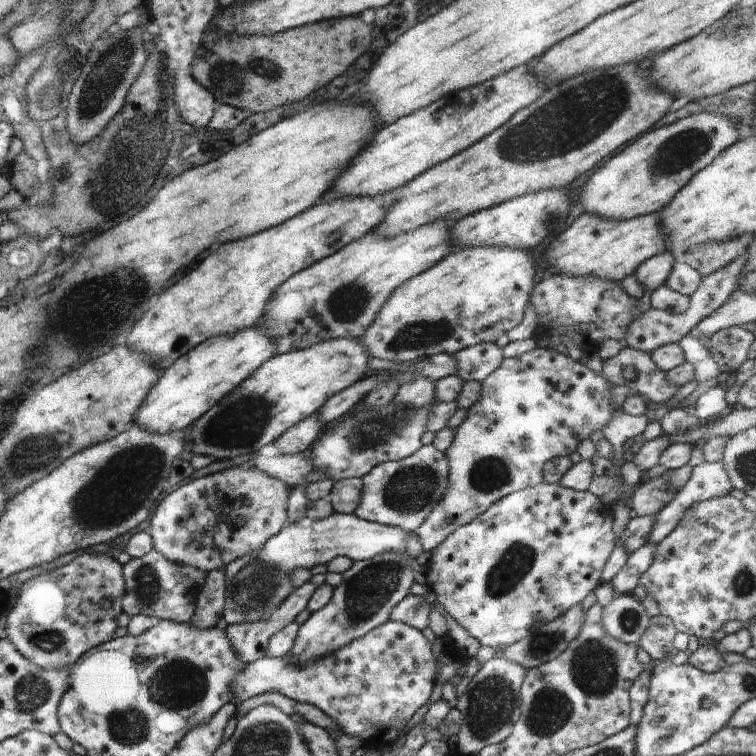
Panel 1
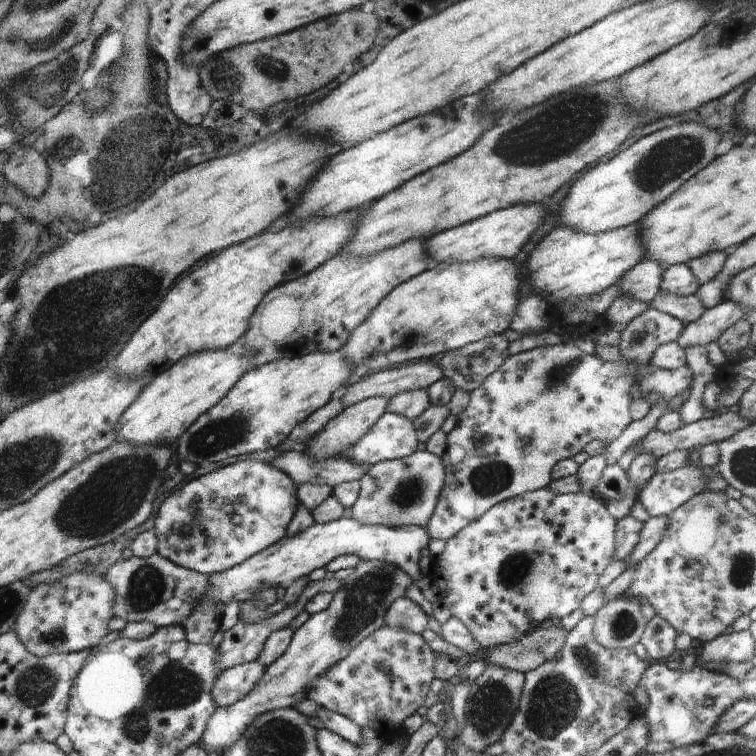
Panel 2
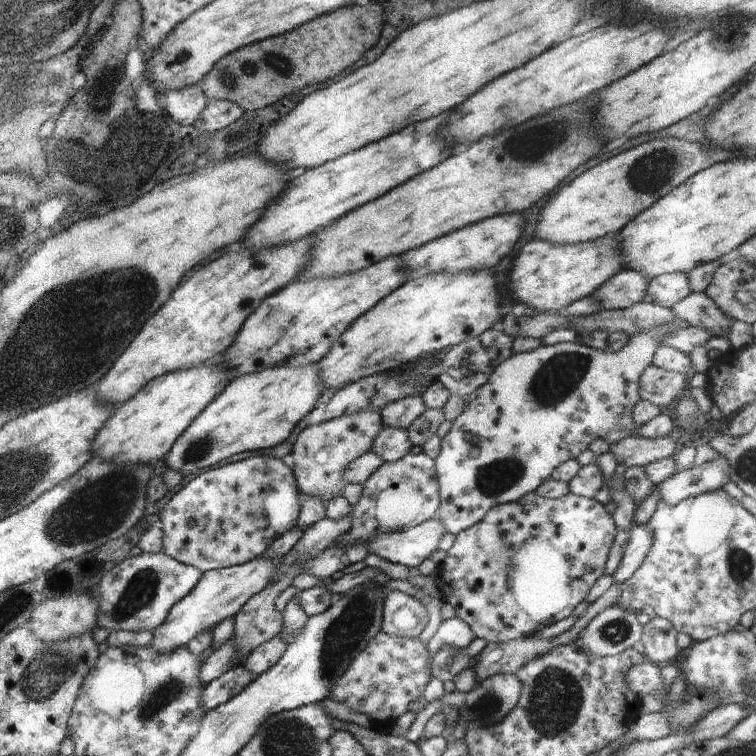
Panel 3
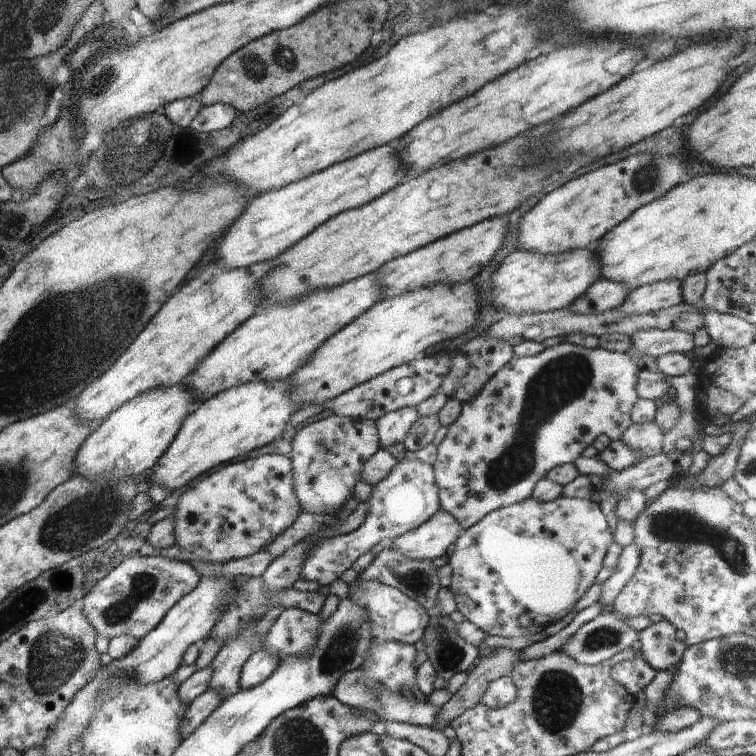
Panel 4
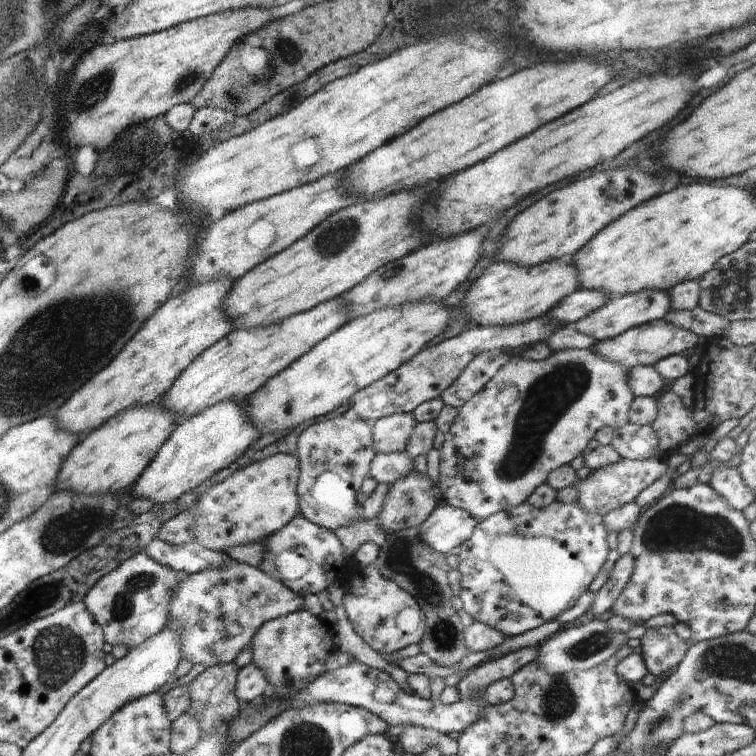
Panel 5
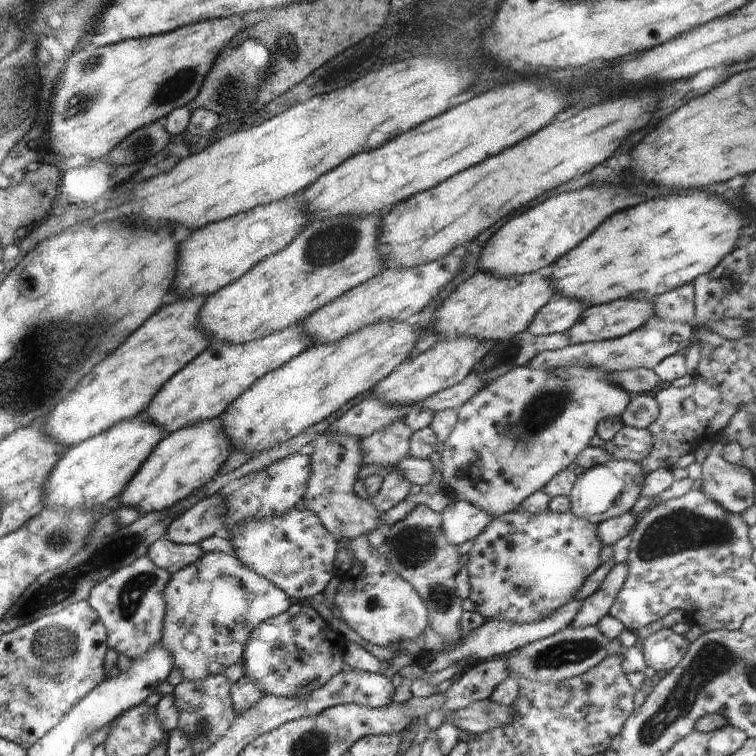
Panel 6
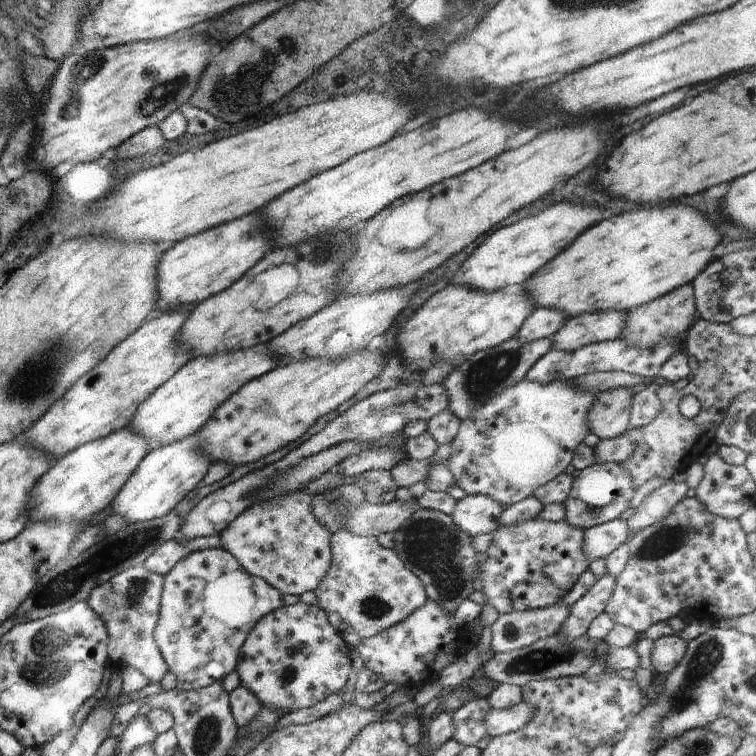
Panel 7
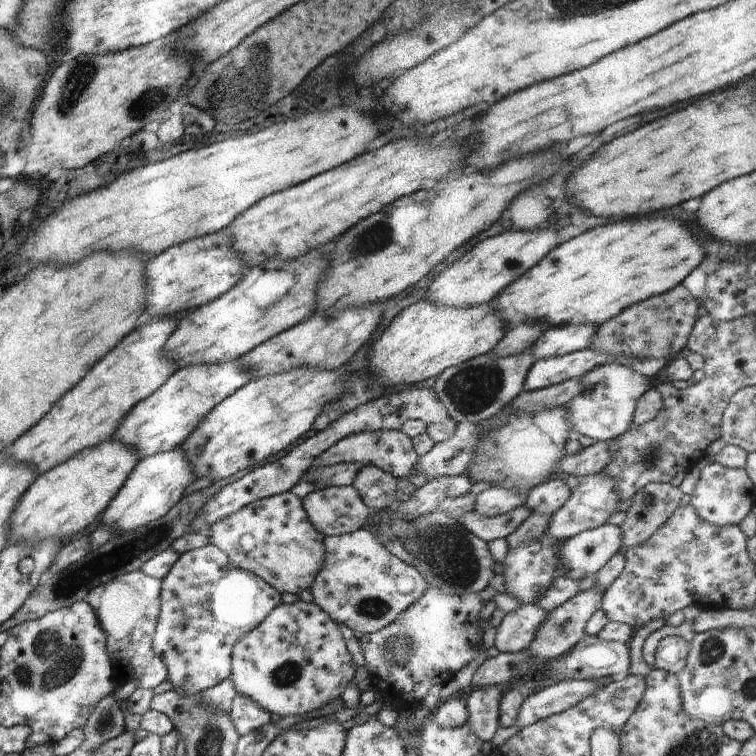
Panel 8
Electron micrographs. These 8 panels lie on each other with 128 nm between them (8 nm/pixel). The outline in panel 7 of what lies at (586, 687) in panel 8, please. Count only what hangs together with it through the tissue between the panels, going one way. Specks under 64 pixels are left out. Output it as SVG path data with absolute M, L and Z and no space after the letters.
M523 701L506 710L491 708L486 713L487 734L495 737L496 735L505 735L520 730L534 718L534 712L536 712L536 708L532 708L530 704Z

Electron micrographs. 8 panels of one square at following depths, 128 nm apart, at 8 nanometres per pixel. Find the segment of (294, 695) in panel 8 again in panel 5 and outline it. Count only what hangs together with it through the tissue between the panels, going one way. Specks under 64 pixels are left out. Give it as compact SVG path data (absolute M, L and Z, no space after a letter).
M302 609L264 622L251 643L252 662L258 670L264 670L268 687L284 686L297 691L326 671L326 658L335 650L337 640L332 628L320 617Z

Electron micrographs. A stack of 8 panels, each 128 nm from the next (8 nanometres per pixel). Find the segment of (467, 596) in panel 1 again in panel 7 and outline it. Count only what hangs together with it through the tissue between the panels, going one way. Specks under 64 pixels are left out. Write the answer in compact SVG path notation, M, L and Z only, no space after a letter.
M532 519L516 526L497 528L486 558L479 563L478 576L486 602L498 612L524 612L562 601L580 574L589 568L588 556L582 552L583 531L565 520L546 522Z

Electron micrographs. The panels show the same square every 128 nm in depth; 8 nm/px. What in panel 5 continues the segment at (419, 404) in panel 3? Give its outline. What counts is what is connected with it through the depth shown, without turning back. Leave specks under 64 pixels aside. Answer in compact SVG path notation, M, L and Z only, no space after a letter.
M395 413L371 423L376 453L405 451L416 424L411 413Z

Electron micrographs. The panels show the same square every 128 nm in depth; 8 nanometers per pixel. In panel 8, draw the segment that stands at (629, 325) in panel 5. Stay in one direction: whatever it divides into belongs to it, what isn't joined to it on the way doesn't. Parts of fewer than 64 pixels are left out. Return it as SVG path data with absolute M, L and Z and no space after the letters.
M592 324L547 327L542 336L530 346L528 352L537 361L587 349L596 336L596 328L597 326L592 326Z

